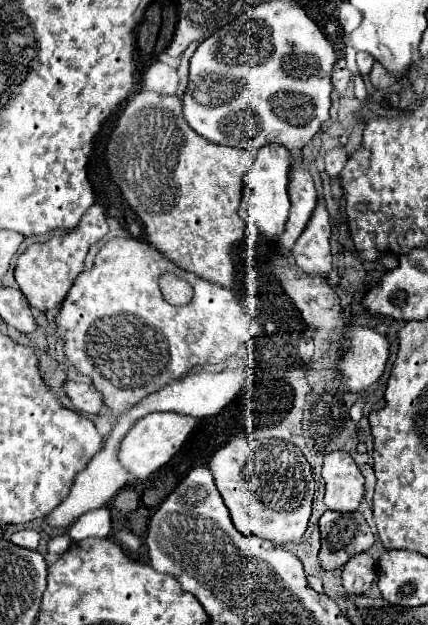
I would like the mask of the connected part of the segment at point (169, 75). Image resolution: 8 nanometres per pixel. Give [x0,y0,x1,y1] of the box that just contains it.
[143,61,179,95]

